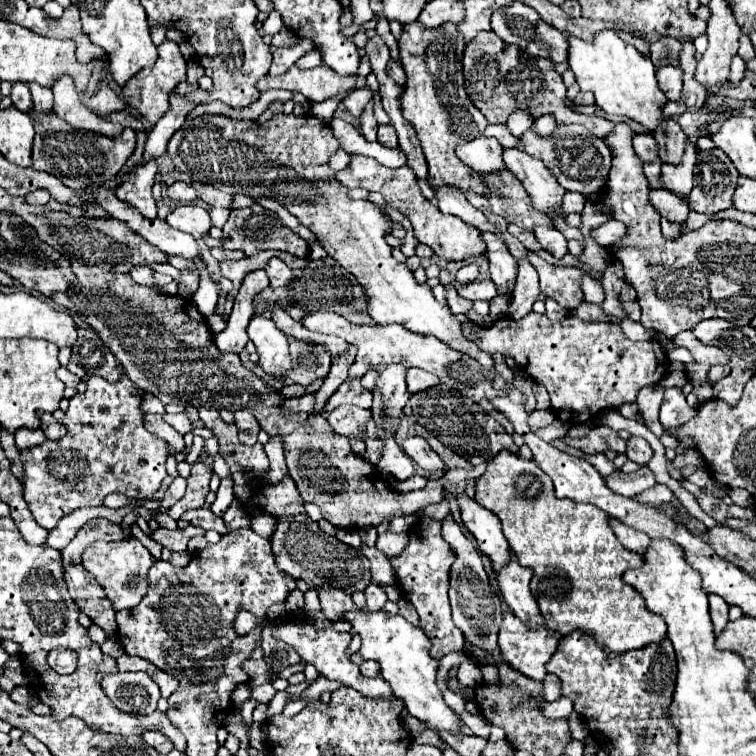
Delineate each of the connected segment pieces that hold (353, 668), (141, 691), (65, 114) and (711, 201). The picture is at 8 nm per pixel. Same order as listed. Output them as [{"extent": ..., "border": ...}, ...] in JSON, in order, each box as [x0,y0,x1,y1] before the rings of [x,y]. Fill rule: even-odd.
[{"extent":[276,614,394,698],"border":[[[296,614],[294,620],[288,620],[288,622],[284,622],[284,624],[278,626],[276,636],[282,642],[294,646],[296,652],[302,656],[302,660],[308,662],[308,664],[314,664],[322,676],[326,676],[326,678],[342,684],[342,686],[350,686],[350,688],[358,690],[360,694],[364,694],[364,698],[394,698],[394,694],[390,692],[390,686],[388,686],[388,682],[384,682],[384,678],[380,678],[380,676],[366,678],[366,676],[360,674],[358,666],[350,662],[350,658],[346,656],[346,648],[348,648],[350,638],[352,638],[350,632],[340,632],[336,628],[330,628],[330,630],[314,630],[306,622],[304,614]]]},{"extent":[102,672,160,714],"border":[[[116,672],[102,680],[104,694],[126,714],[152,714],[160,698],[158,684],[144,672]]]},{"extent":[54,76,120,136],"border":[[[62,76],[54,86],[54,114],[58,114],[62,120],[66,120],[70,126],[76,126],[80,130],[90,130],[102,136],[118,136],[120,134],[120,126],[96,116],[92,110],[88,110],[74,86],[74,80],[68,76]]]},{"extent":[688,148,738,212],"border":[[[718,148],[700,150],[696,156],[694,188],[688,204],[696,212],[718,212],[732,206],[738,170],[732,160]]]}]

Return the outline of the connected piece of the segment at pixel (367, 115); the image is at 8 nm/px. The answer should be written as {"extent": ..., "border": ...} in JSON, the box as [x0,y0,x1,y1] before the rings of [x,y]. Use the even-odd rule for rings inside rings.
{"extent":[360,92,380,142],"border":[[[378,92],[374,94],[374,100],[370,100],[370,102],[366,104],[364,114],[360,116],[360,122],[362,122],[362,134],[364,134],[364,138],[366,138],[368,142],[374,142],[374,140],[376,140],[378,122],[376,122],[376,118],[374,118],[374,114],[372,114],[372,106],[374,106],[376,102],[380,102],[380,94],[378,94]]]}

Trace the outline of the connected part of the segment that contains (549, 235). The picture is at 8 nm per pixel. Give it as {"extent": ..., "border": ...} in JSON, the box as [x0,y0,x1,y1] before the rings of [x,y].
{"extent":[534,226,568,258],"border":[[[538,226],[534,230],[534,236],[538,238],[538,242],[542,244],[542,248],[546,252],[550,252],[554,258],[562,258],[568,248],[566,248],[566,238],[556,230],[556,228],[546,228],[546,226]]]}

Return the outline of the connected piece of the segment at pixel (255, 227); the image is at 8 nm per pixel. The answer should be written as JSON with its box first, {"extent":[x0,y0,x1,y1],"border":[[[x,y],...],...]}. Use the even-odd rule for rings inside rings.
{"extent":[222,204,308,258],"border":[[[258,204],[244,208],[244,210],[230,210],[230,218],[222,228],[222,248],[242,250],[246,256],[258,254],[258,252],[268,250],[268,248],[284,250],[284,252],[298,256],[298,258],[308,256],[308,244],[300,236],[296,236],[288,228],[284,228],[274,212],[270,212]]]}

